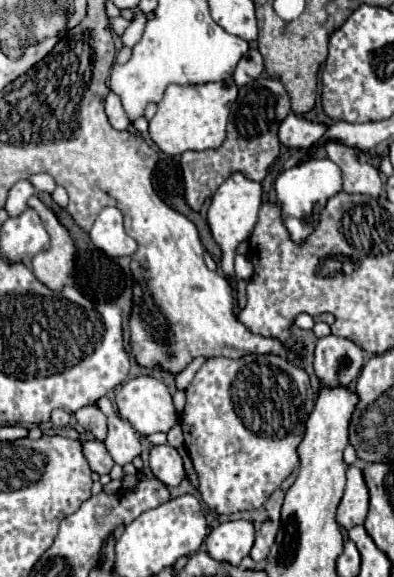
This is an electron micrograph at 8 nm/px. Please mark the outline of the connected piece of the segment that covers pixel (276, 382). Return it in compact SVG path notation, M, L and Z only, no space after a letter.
M244 355L240 359L208 357L186 389L186 407L180 419L186 449L194 461L202 501L214 513L252 511L280 487L298 465L298 445L306 419L312 413L310 379L306 371L276 355Z

